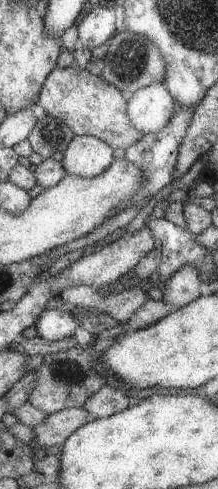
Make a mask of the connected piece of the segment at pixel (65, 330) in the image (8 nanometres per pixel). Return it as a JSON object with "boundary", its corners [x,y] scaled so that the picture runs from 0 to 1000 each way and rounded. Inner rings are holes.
{"boundary":[[[248,622],[202,632],[151,665],[170,687],[229,699],[289,697],[339,685],[358,671],[353,661],[349,646],[330,646],[321,638],[284,638],[280,630]]]}

